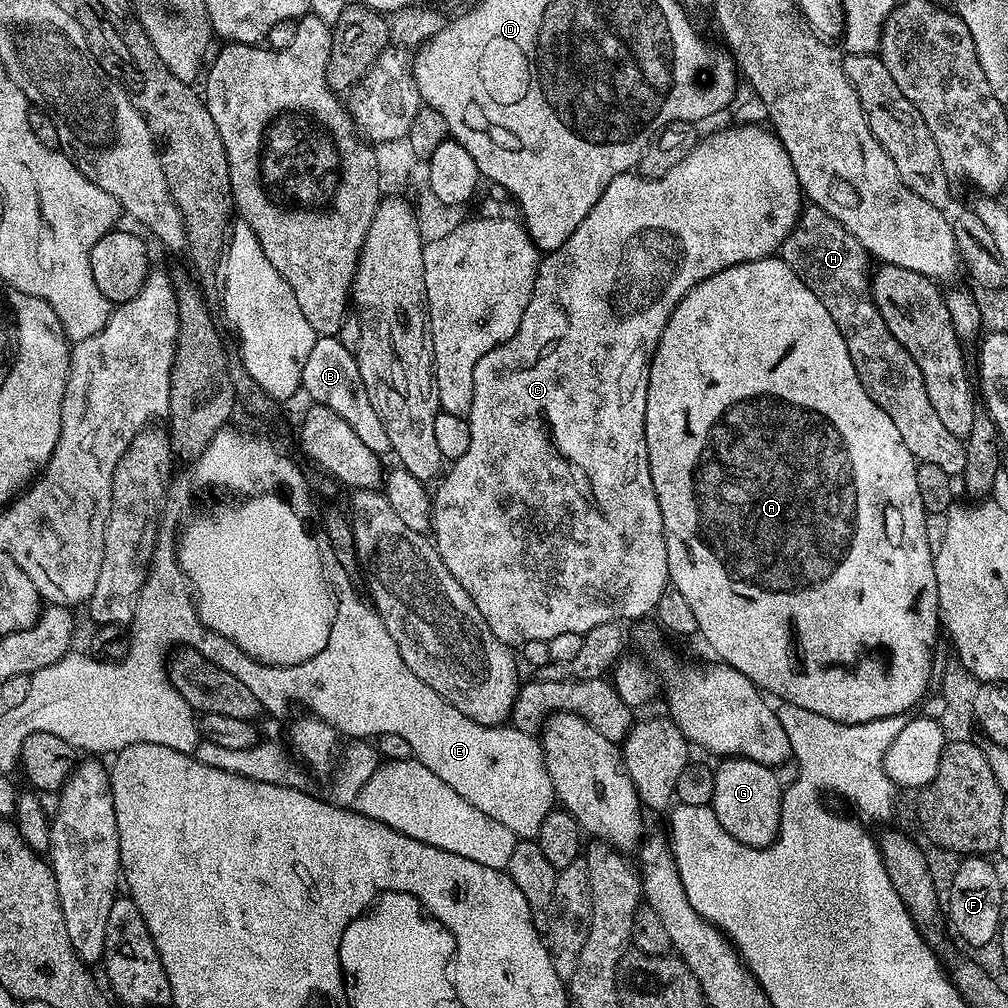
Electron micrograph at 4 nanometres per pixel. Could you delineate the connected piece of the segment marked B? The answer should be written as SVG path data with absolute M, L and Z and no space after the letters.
M317 337L314 349L310 350L310 355L306 358L300 381L303 393L307 393L313 403L335 412L370 450L379 456L391 451L389 435L373 404L369 402L369 396L365 394L365 383L362 382L355 353L344 348L337 337Z

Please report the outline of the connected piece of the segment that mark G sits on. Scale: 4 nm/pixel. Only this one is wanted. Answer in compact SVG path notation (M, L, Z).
M728 758L723 761L721 768L715 769L713 798L710 811L716 815L716 821L730 834L733 840L746 848L767 848L776 838L776 831L780 825L780 798L782 783L773 769L762 766L753 760Z

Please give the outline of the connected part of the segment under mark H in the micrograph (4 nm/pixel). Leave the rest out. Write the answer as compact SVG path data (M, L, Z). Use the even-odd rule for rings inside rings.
M808 206L801 211L798 222L792 227L792 233L780 245L778 256L788 263L794 274L798 274L801 282L816 295L818 302L822 302L822 306L830 310L842 338L846 338L846 346L850 350L850 358L854 362L854 370L858 374L860 385L879 408L890 414L890 422L894 422L898 434L902 434L902 443L906 446L906 450L910 450L910 454L916 457L920 464L938 466L938 470L946 470L948 476L959 477L966 466L964 440L950 434L946 426L938 422L938 414L934 414L934 406L930 406L930 398L926 398L926 386L922 382L922 374L914 358L910 358L908 351L893 338L890 330L886 330L886 322L882 322L869 291L870 257L854 238L854 234L850 234L837 220L830 218L826 210Z

